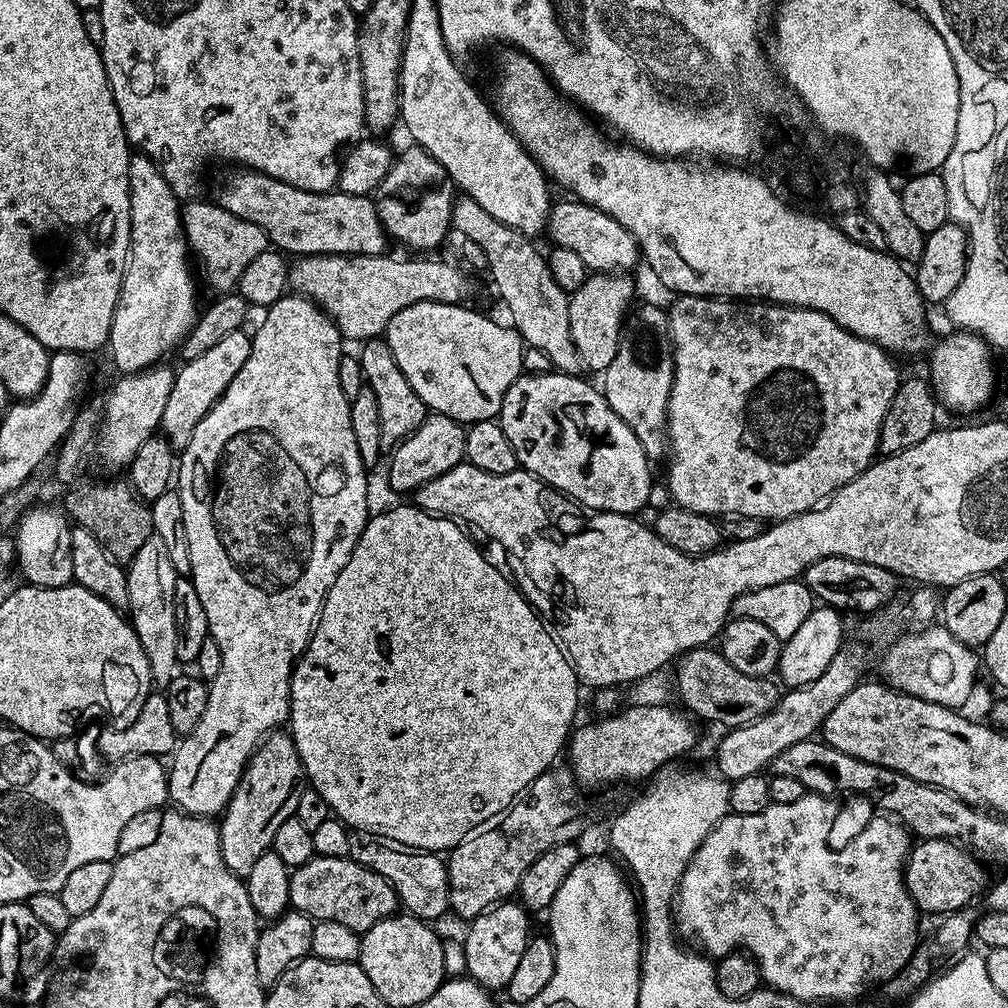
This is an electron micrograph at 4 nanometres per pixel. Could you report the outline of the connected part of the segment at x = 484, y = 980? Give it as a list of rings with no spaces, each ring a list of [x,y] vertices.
[[[501,902],[495,908],[483,912],[477,920],[471,921],[467,925],[468,933],[464,936],[464,964],[468,967],[467,975],[486,989],[507,989],[514,969],[522,958],[522,950],[526,950],[530,939],[528,919],[529,913],[519,903]]]

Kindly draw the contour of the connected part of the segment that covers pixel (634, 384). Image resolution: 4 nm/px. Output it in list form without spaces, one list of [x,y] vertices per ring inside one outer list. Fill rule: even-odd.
[[[644,304],[640,309],[627,317],[626,327],[623,329],[620,345],[614,354],[614,362],[604,369],[602,373],[602,391],[604,397],[608,399],[608,405],[634,430],[638,442],[642,442],[642,450],[648,456],[649,461],[656,462],[660,455],[666,452],[666,425],[668,422],[668,399],[672,389],[672,379],[674,378],[674,362],[672,361],[672,335],[668,325],[667,311],[662,307],[655,308],[652,304]]]

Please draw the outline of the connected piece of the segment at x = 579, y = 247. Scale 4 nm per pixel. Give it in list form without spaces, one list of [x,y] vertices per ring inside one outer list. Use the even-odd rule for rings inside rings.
[[[567,198],[561,204],[553,203],[548,209],[548,226],[546,236],[557,248],[574,250],[586,262],[593,273],[622,272],[627,273],[641,259],[640,247],[626,230],[626,226],[618,226],[610,214],[598,210],[593,204],[585,204],[575,198]]]

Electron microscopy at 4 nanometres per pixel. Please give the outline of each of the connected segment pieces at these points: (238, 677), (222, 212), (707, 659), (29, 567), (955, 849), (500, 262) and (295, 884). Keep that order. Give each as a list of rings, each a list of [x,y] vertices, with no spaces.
[[[285,294],[277,304],[273,304],[271,308],[263,313],[264,321],[260,324],[260,329],[254,332],[252,336],[252,349],[250,350],[250,358],[246,358],[246,362],[242,366],[242,370],[238,370],[238,374],[234,374],[234,382],[230,382],[230,386],[226,386],[226,390],[218,398],[218,402],[208,413],[202,418],[202,422],[198,422],[198,426],[194,426],[194,434],[190,438],[190,442],[179,453],[178,456],[178,491],[182,498],[182,522],[186,522],[186,542],[190,546],[190,566],[192,571],[190,579],[194,590],[198,590],[198,599],[202,602],[203,608],[206,610],[206,622],[208,623],[208,634],[211,643],[216,643],[216,648],[220,651],[220,669],[216,672],[216,677],[210,680],[208,687],[208,697],[206,698],[206,708],[202,713],[202,718],[199,719],[198,724],[191,730],[188,735],[176,745],[175,752],[170,757],[170,767],[167,769],[168,773],[168,799],[181,812],[188,812],[191,816],[207,816],[209,818],[216,818],[223,813],[224,809],[228,807],[230,798],[234,794],[234,790],[238,786],[238,782],[242,778],[245,766],[248,765],[248,759],[254,753],[260,744],[261,740],[270,732],[275,732],[281,727],[280,724],[289,719],[290,716],[290,701],[288,695],[290,694],[290,682],[292,681],[292,670],[296,666],[297,660],[304,653],[304,648],[308,644],[308,640],[312,637],[312,630],[316,626],[316,617],[320,615],[320,608],[324,605],[326,594],[330,590],[330,586],[334,582],[334,578],[338,578],[338,574],[342,570],[342,566],[346,566],[346,562],[350,558],[350,554],[354,550],[354,546],[360,541],[362,530],[368,525],[370,519],[370,511],[368,512],[368,476],[369,473],[364,467],[362,458],[358,454],[358,442],[354,442],[354,429],[350,426],[350,398],[346,394],[342,394],[342,386],[338,382],[338,366],[340,365],[340,358],[342,355],[342,337],[336,328],[336,324],[330,317],[314,301],[308,299],[306,296],[299,294]]]
[[[212,202],[185,203],[180,214],[180,223],[184,225],[184,236],[198,265],[199,279],[203,287],[205,284],[212,294],[227,294],[233,291],[239,285],[242,270],[246,270],[246,265],[270,248],[266,234],[258,226],[254,226],[254,222],[246,222]]]
[[[712,646],[692,648],[685,652],[675,661],[675,668],[676,692],[685,704],[683,707],[693,717],[701,716],[704,720],[724,724],[725,729],[737,728],[762,718],[762,714],[774,710],[782,695],[781,689],[775,683],[771,684],[771,679],[734,670],[724,655]]]
[[[32,506],[20,517],[14,529],[14,560],[20,563],[20,572],[27,583],[39,588],[53,588],[73,583],[74,565],[70,559],[70,538],[73,525],[59,507]]]
[[[921,839],[911,845],[904,862],[904,885],[921,913],[958,912],[967,909],[971,905],[968,903],[985,891],[983,866],[967,847],[957,841]]]
[[[463,194],[455,197],[452,206],[452,228],[460,231],[459,235],[463,239],[478,242],[478,246],[486,250],[487,275],[492,275],[496,292],[504,299],[512,315],[511,327],[516,329],[525,345],[534,350],[542,350],[542,354],[550,358],[555,371],[579,373],[582,368],[580,355],[574,346],[574,338],[570,338],[569,293],[564,292],[558,282],[554,282],[554,274],[550,274],[545,253],[540,253],[529,237],[506,226],[506,222],[500,222],[482,210],[474,198]]]
[[[314,855],[304,865],[293,867],[290,872],[290,905],[297,912],[305,912],[313,921],[342,922],[342,926],[350,926],[350,930],[361,934],[379,920],[398,912],[394,886],[390,886],[382,874],[374,874],[374,870],[348,856],[326,858]]]

